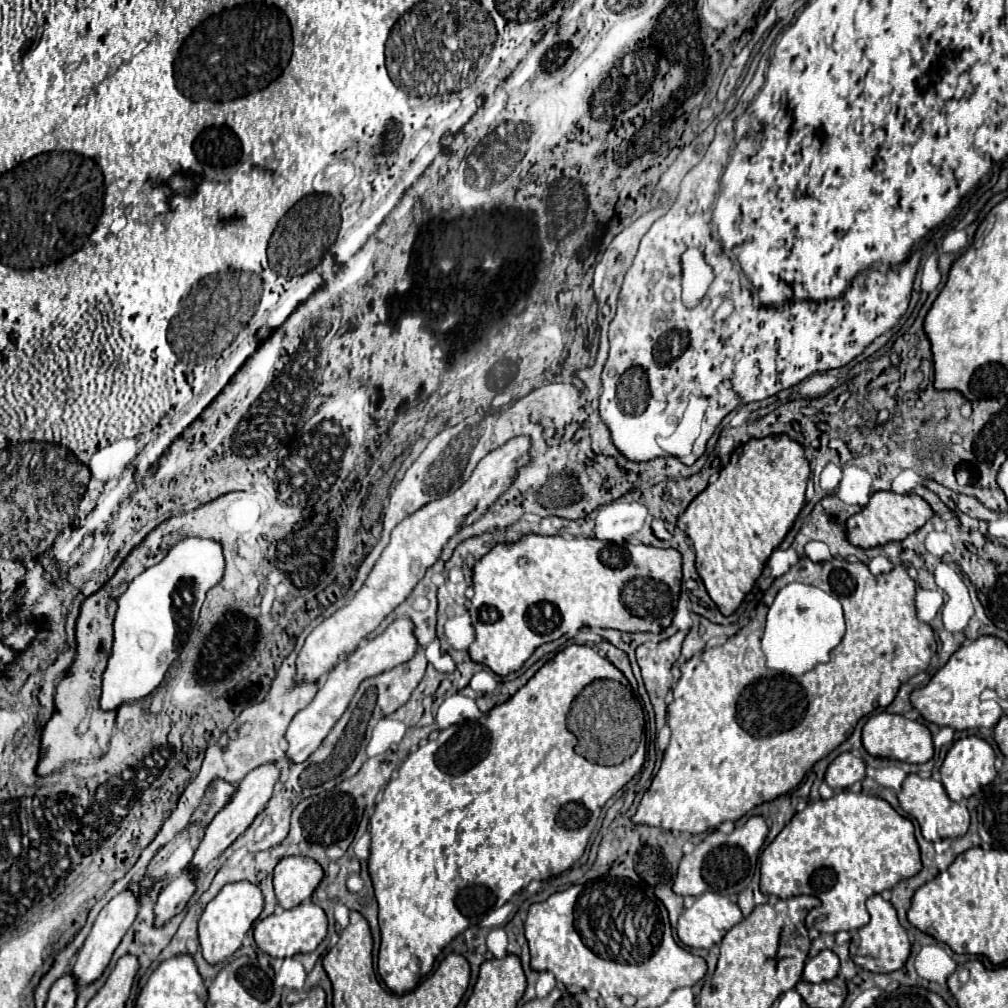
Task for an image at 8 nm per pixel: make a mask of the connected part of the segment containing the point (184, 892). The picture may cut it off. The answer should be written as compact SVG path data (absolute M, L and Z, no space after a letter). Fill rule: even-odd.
M183 871L183 875L179 879L171 879L171 883L157 897L153 925L163 927L177 913L181 913L185 909L187 901L191 899L191 895L195 893L195 887L197 887L197 883L191 883L191 879L187 879L187 871Z

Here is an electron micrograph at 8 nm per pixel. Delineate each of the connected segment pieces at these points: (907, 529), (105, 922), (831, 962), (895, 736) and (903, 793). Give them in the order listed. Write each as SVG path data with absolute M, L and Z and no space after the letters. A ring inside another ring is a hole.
M877 491L871 495L871 501L847 521L849 531L849 543L861 549L879 547L891 541L903 541L917 529L921 529L927 519L933 515L929 503L919 495L897 495L893 491Z
M123 891L123 893L115 895L115 897L101 909L101 913L99 913L99 917L97 917L97 921L95 921L95 925L93 925L89 937L85 939L83 949L77 953L77 963L75 963L73 969L71 969L73 975L77 977L79 985L87 985L87 983L91 983L91 981L95 981L95 979L101 977L101 973L105 971L105 967L107 967L107 963L109 963L109 959L111 959L115 947L121 943L123 935L125 935L127 929L131 927L135 915L137 915L137 911L139 911L139 907L141 907L139 899L131 899L131 895L127 895L127 891Z
M823 949L817 957L809 959L809 963L805 965L803 981L821 983L837 977L837 973L839 973L839 957L833 951Z
M877 713L869 717L869 721L863 727L863 745L873 757L883 759L897 759L905 763L927 763L933 757L933 739L931 731L917 721L909 721L903 715L895 713Z
M907 775L901 791L899 791L899 803L901 807L919 821L921 833L927 841L939 841L945 837L961 837L967 833L970 825L970 813L967 808L967 801L956 803L949 799L945 787L935 779L921 779L919 775Z

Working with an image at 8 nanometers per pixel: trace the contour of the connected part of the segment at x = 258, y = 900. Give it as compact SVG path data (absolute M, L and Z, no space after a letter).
M237 881L225 885L213 901L207 903L201 919L199 919L199 943L203 957L209 963L219 963L231 957L243 943L247 931L251 929L253 921L263 911L263 893L257 885L249 881Z

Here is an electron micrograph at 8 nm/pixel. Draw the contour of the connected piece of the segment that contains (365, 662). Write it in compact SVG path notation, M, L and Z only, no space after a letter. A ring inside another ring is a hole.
M403 617L403 619L393 621L383 631L383 635L377 635L375 639L367 641L365 645L361 643L345 661L337 663L329 671L329 675L325 677L325 681L319 687L315 699L293 717L293 721L291 721L291 725L289 725L287 733L285 733L285 739L289 743L289 747L285 751L287 759L291 763L303 763L321 745L321 741L327 737L331 727L339 721L339 717L347 709L351 697L355 695L359 683L363 679L371 677L371 675L379 675L379 673L383 673L383 671L387 671L387 669L391 669L395 665L407 663L415 655L415 651L417 651L417 641L413 637L413 623L407 617Z

